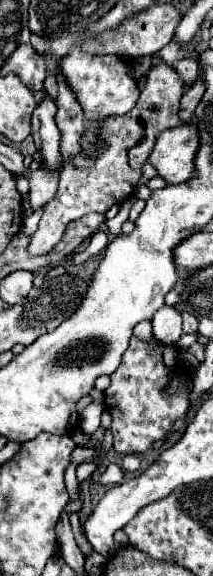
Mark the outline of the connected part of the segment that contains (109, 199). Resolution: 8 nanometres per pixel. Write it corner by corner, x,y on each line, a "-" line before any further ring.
157,63
147,71
145,77
145,87
139,93
137,105
121,115
121,117
107,117
107,121
87,121
85,123
85,131
81,135
81,151
63,163
61,175
59,175
59,189
57,195
47,203
43,217
39,221
39,229
35,231
35,235
29,241
29,255
37,257
37,255
47,255
63,237
65,227
75,221
81,219
85,213
107,213
107,209
115,203
125,201
127,197
131,197
131,193
135,193
137,183
141,179
141,167
147,161
153,143
157,139
157,135
169,127
175,127
179,123
179,99
185,93
185,83
181,79
181,75
167,63

